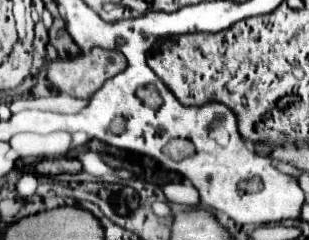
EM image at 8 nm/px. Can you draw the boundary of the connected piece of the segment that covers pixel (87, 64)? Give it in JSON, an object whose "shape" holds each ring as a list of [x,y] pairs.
{"shape":[[[93,48],[93,52],[85,52],[83,56],[77,56],[73,60],[55,60],[53,64],[49,64],[47,72],[47,78],[59,92],[71,94],[75,98],[93,96],[113,76],[115,76],[115,52],[105,52],[101,48]]]}

